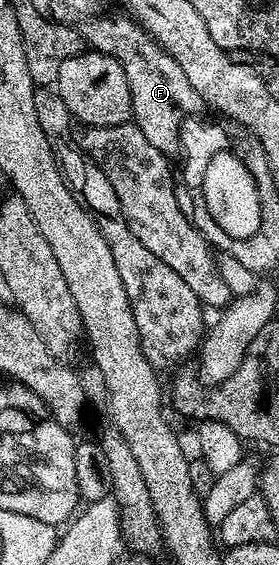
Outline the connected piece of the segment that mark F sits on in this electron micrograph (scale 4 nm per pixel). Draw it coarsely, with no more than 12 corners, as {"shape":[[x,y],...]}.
{"shape":[[133,17],[81,27],[123,66],[133,125],[167,156],[203,109],[188,76]]}

